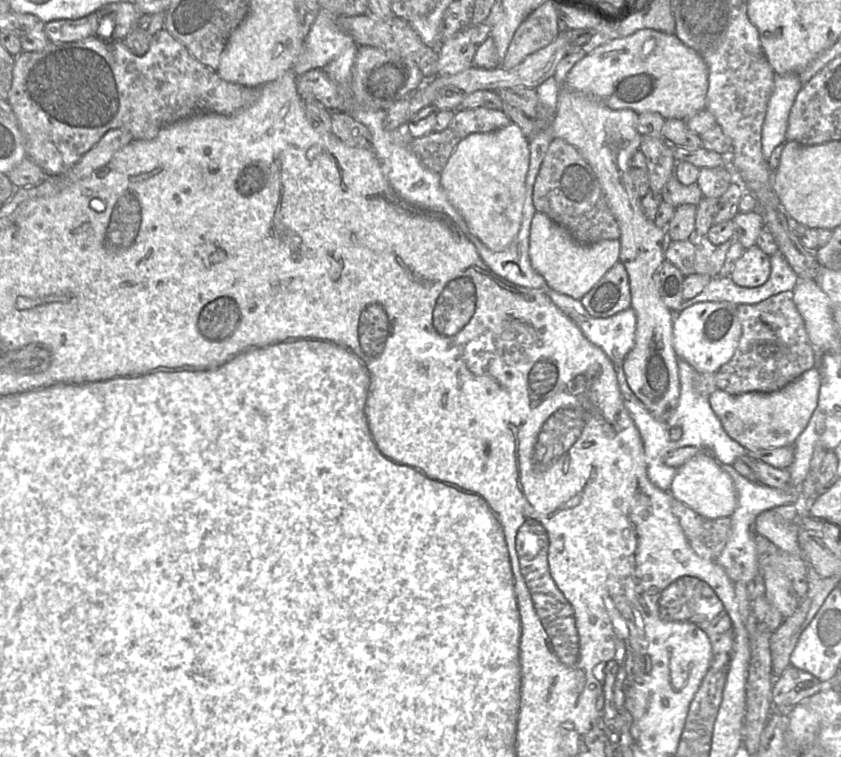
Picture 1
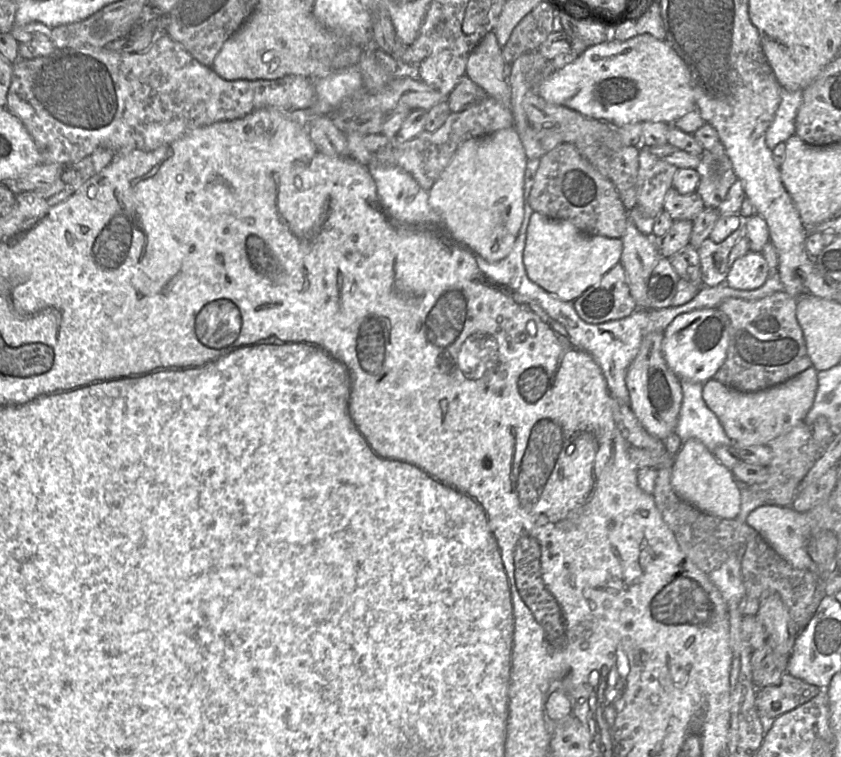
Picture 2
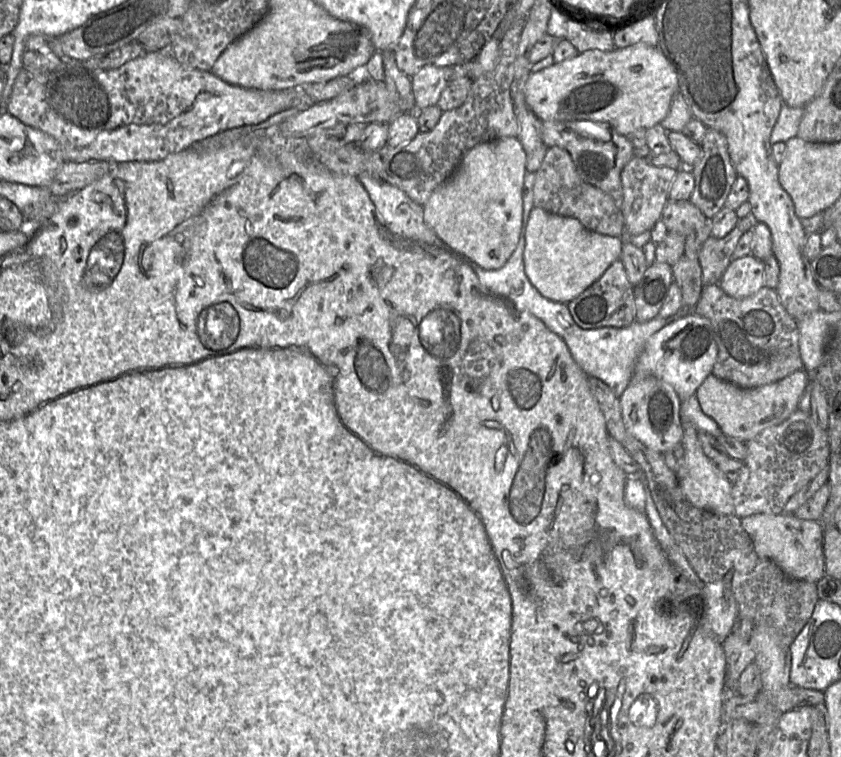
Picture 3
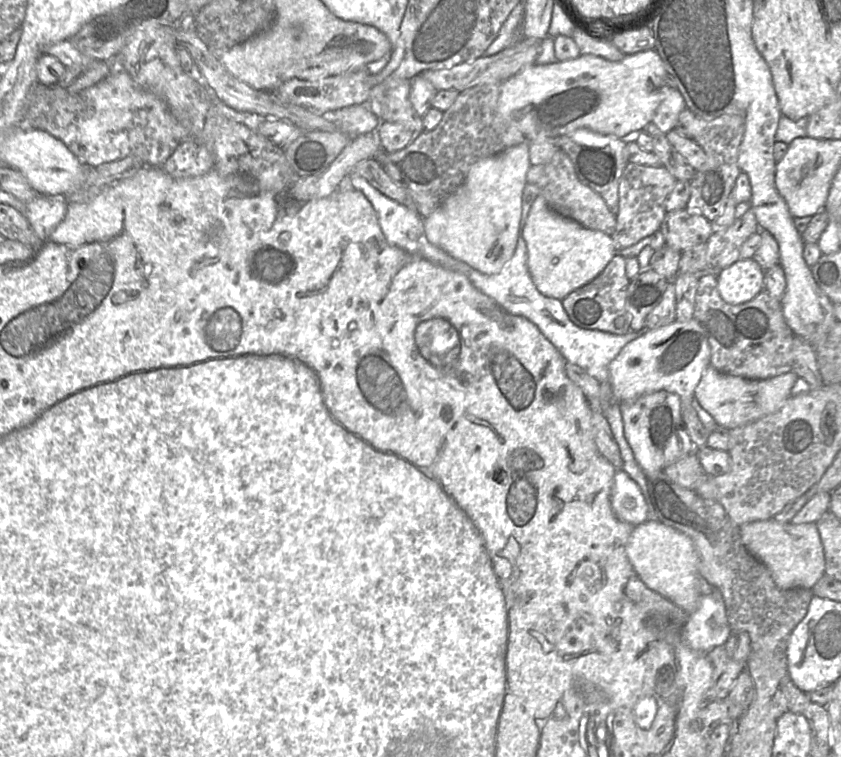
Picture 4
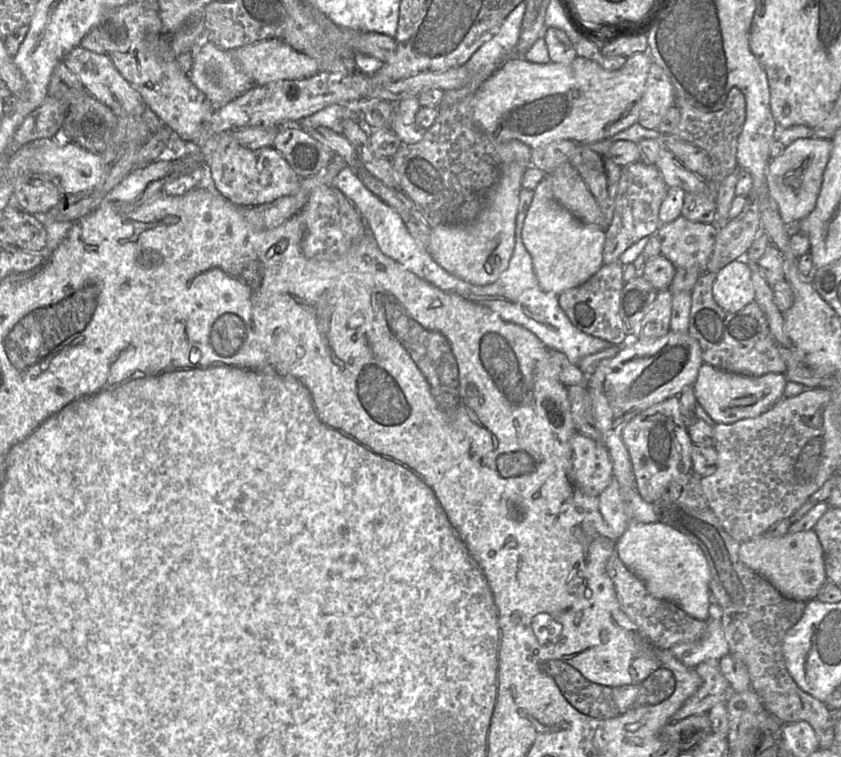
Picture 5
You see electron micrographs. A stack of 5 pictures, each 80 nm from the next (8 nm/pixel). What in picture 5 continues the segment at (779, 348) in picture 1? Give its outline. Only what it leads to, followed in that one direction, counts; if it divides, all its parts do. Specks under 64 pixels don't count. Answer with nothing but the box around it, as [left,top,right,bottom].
[688,273,786,377]

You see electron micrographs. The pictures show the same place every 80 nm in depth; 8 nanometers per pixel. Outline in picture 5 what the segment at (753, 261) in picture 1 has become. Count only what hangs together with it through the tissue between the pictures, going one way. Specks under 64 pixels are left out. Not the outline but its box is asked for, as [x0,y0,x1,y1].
[712,258,755,312]

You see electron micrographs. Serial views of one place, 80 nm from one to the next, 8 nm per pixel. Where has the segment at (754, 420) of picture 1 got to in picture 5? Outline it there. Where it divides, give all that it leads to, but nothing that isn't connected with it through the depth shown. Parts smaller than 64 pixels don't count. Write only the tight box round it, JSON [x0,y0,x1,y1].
[694,363,787,424]

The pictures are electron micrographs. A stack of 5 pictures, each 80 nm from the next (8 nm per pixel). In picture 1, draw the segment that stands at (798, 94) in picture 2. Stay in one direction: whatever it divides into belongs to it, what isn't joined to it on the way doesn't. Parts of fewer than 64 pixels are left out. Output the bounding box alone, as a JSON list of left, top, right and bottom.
[762,73,802,161]

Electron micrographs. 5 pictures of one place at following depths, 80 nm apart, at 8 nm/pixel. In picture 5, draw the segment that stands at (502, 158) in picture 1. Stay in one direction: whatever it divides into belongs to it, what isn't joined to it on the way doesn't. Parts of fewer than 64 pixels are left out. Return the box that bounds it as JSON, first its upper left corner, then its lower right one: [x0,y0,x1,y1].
[428,162,526,285]

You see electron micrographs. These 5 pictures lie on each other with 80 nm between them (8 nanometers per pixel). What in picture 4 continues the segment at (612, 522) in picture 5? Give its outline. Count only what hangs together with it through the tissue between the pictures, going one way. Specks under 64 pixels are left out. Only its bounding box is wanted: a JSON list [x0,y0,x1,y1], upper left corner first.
[610,470,648,526]

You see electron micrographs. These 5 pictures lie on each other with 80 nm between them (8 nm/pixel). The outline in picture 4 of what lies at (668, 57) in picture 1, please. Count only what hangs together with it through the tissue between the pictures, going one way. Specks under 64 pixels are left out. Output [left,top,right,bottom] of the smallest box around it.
[497,49,668,141]

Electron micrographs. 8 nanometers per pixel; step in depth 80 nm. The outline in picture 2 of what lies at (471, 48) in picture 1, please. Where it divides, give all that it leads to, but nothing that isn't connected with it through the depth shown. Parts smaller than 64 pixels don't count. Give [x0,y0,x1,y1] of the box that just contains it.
[417,50,468,96]

